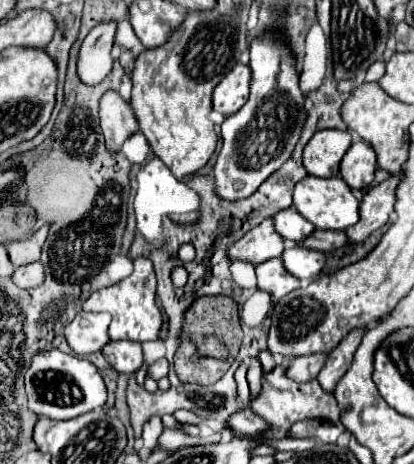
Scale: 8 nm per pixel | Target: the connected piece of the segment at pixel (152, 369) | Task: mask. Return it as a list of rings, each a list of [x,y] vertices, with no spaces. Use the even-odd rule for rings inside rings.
[[[161,358],[148,367],[146,376],[149,376],[154,380],[160,380],[162,377],[167,376],[169,371],[168,367],[169,362],[167,359]]]

